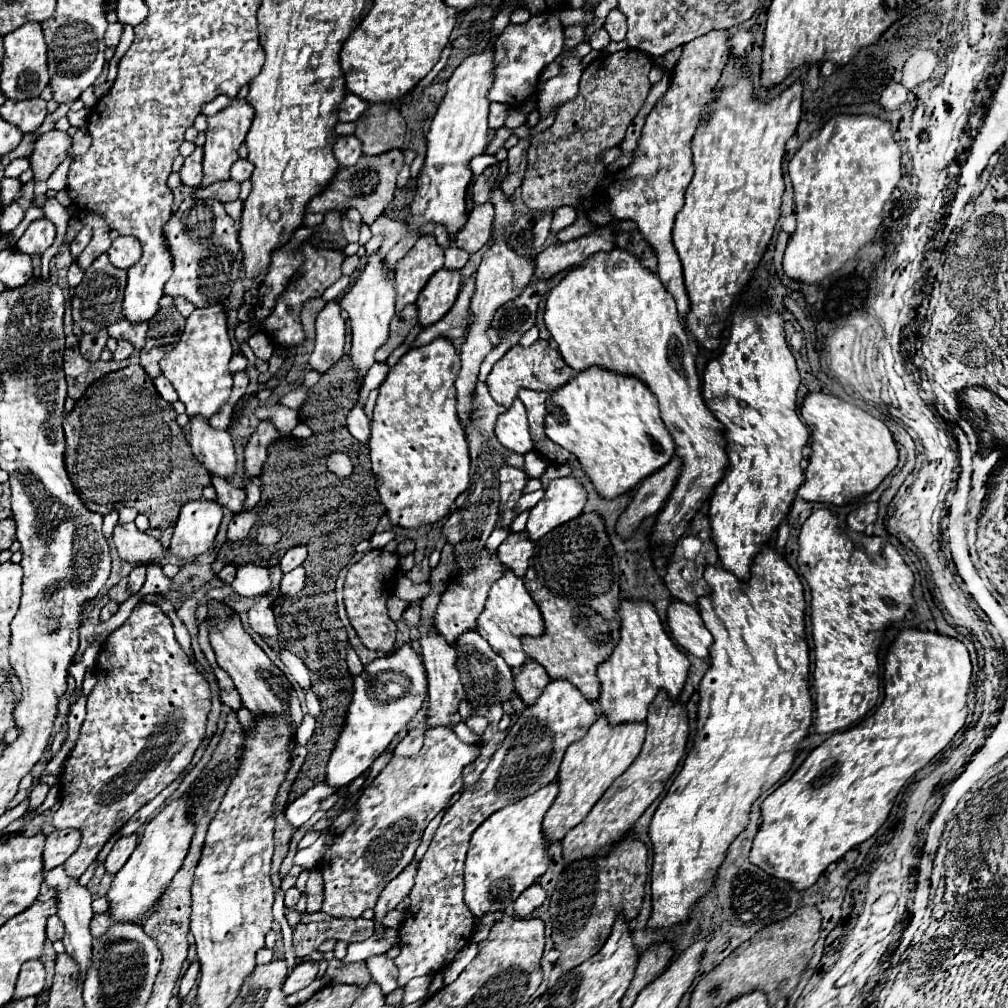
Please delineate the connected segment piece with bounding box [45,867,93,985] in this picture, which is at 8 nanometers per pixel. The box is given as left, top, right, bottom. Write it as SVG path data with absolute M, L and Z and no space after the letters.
M55 867L51 869L51 871L47 871L45 873L45 883L49 885L49 887L55 887L57 889L57 901L59 901L59 919L65 923L65 937L63 937L63 945L65 945L65 951L73 957L73 961L79 965L79 973L77 973L77 983L81 985L83 983L83 979L85 979L85 973L87 973L87 969L91 967L91 957L93 957L93 953L91 953L91 941L93 941L93 937L91 937L91 933L89 933L89 921L91 921L91 917L93 915L89 915L89 911L91 911L91 893L85 889L85 887L81 887L79 883L77 883L77 879L71 879L65 871L63 871L63 867Z

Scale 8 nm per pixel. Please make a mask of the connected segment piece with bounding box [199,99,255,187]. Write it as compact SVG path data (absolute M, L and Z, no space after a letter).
M233 99L229 107L219 111L217 115L209 117L209 127L207 127L207 141L203 145L205 149L205 159L203 159L203 181L199 187L209 187L215 181L225 181L229 179L229 167L239 159L239 145L245 141L245 135L251 127L253 121L253 107L245 99Z

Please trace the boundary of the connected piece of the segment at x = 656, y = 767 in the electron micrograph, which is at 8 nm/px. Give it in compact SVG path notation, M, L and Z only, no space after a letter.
M659 691L653 703L649 705L647 737L641 747L641 753L629 765L629 769L611 783L611 787L603 793L603 797L593 805L589 815L579 825L569 829L569 833L563 837L565 863L571 863L581 857L591 857L597 851L605 853L615 841L621 839L621 835L625 835L633 827L633 823L643 815L643 811L665 789L665 783L669 781L679 759L685 753L687 737L689 737L689 723L685 705L679 699L673 701L667 691Z

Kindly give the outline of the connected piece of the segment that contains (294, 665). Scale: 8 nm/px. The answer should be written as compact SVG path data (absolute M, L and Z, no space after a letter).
M285 647L279 649L279 659L285 663L285 667L287 667L289 673L293 675L293 679L295 679L303 689L307 689L307 687L309 687L309 669L305 667L305 663L303 663L299 657L295 657L291 651L287 651Z

